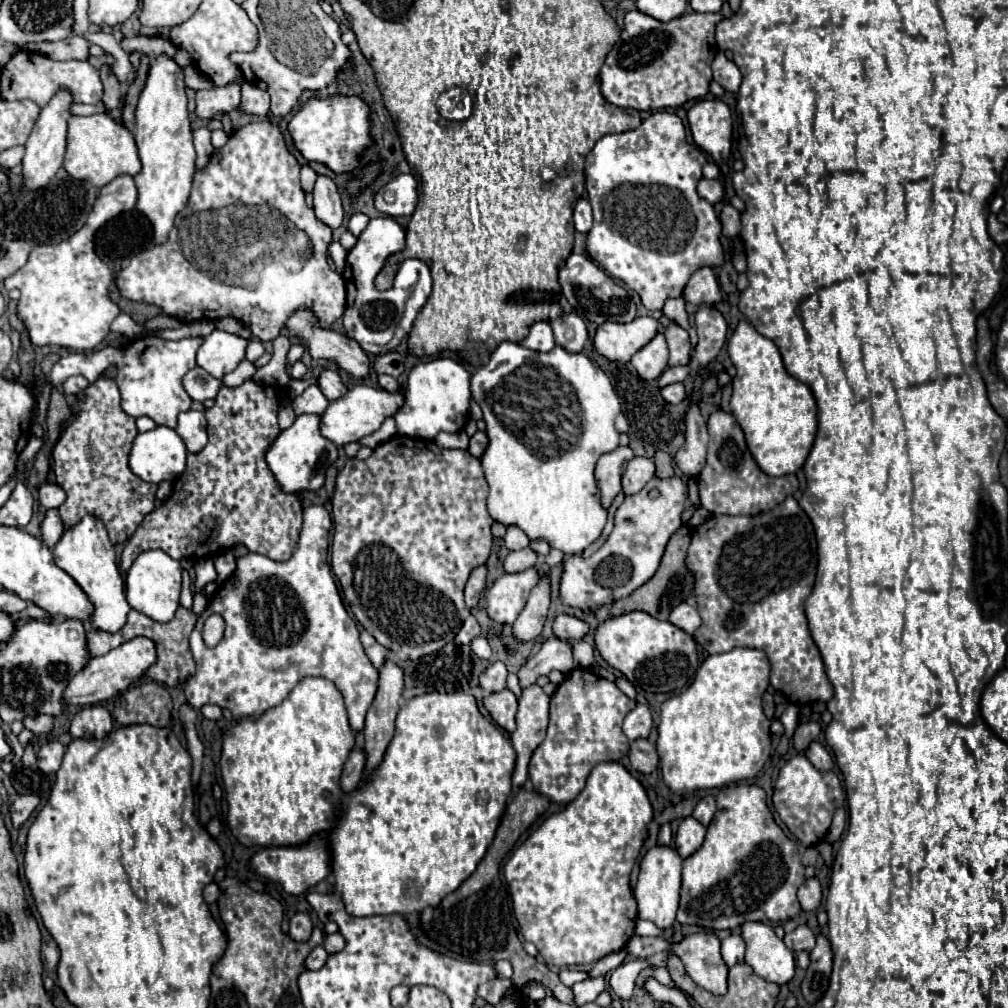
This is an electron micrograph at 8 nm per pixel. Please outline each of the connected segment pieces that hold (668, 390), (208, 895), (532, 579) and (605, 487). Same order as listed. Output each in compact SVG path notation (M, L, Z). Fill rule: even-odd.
M672 383L672 385L666 385L662 389L662 397L668 401L668 403L680 403L684 397L686 397L686 391L684 391L684 385L682 383Z
M212 881L210 885L204 887L204 901L206 903L216 903L220 899L220 895L222 895L222 889L220 889L220 885L216 881Z
M534 567L520 573L504 573L488 587L486 613L496 623L512 625L524 609L532 587L538 583L538 571Z
M618 447L610 453L604 453L598 463L596 463L596 481L600 481L600 493L602 493L602 503L608 509L612 499L622 491L620 477L624 473L626 463L634 457L630 447Z

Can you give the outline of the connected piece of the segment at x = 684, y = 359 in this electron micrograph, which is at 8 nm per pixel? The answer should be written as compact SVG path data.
M672 321L664 329L664 337L666 337L668 349L670 349L670 361L668 361L668 365L684 365L684 363L688 363L692 345L688 341L686 329L682 329L678 323Z

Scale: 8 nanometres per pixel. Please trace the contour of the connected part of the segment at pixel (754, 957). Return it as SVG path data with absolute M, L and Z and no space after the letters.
M746 921L740 929L746 943L746 963L762 979L778 985L788 983L794 977L794 955L774 929L760 921Z

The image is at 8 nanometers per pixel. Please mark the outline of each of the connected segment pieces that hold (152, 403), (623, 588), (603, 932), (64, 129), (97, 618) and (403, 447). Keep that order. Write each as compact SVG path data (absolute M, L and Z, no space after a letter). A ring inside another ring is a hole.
M144 335L134 339L126 349L118 347L104 347L90 355L84 353L70 353L64 355L50 373L50 381L54 387L62 385L72 375L84 375L90 383L94 383L108 367L116 367L118 387L122 393L122 407L132 417L150 417L156 425L176 427L178 415L188 411L192 405L190 395L184 391L182 377L196 367L196 353L202 345L202 337L186 337L178 341L162 339L156 335Z
M654 477L640 493L626 497L614 515L614 529L606 543L588 559L572 555L564 561L560 581L562 603L594 613L598 607L628 597L636 587L644 585L656 573L670 535L682 525L680 515L684 511L686 491L686 483L680 477ZM650 489L658 489L660 497L650 499Z
M604 761L590 773L584 791L558 815L548 817L508 859L504 877L510 887L520 933L534 943L548 965L588 965L626 947L634 935L638 911L630 889L630 873L646 839L652 805L638 779L618 761Z
M60 87L54 97L48 101L48 105L40 111L40 117L36 119L36 125L26 141L26 155L22 159L22 175L24 175L24 189L40 189L48 185L48 181L56 175L58 167L64 161L66 153L66 133L68 133L68 119L72 117L70 113L72 107L72 93L66 87Z
M86 515L70 531L66 531L62 535L62 539L56 543L54 559L56 559L56 565L60 569L64 569L80 585L80 589L88 595L88 599L94 607L88 625L92 629L100 629L106 633L118 633L126 623L130 605L126 601L122 573L116 565L116 551L108 539L104 523L100 523L100 519L96 519L92 515Z
M394 435L388 439L388 443L378 445L368 459L348 459L344 469L336 477L336 489L332 497L332 517L334 517L334 537L332 537L332 555L330 565L334 575L340 581L340 587L344 591L344 599L350 605L354 617L358 623L380 643L384 645L396 659L420 659L424 655L430 655L434 651L440 651L446 643L450 643L456 637L456 631L462 627L462 611L464 605L464 585L470 577L470 573L486 565L490 549L492 549L492 533L490 525L494 523L486 511L486 495L488 495L488 483L484 479L480 459L468 455L468 451L462 449L442 449L434 441L406 437L406 435Z

